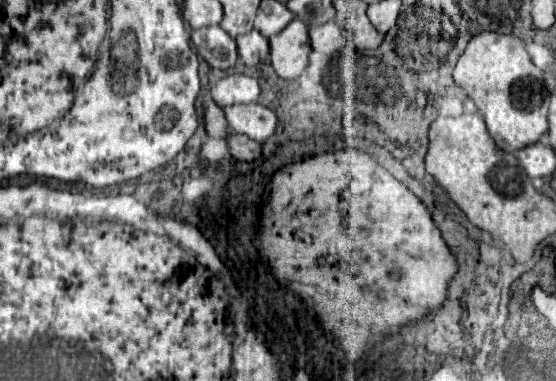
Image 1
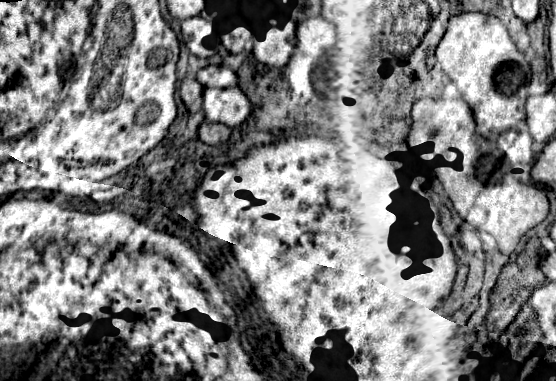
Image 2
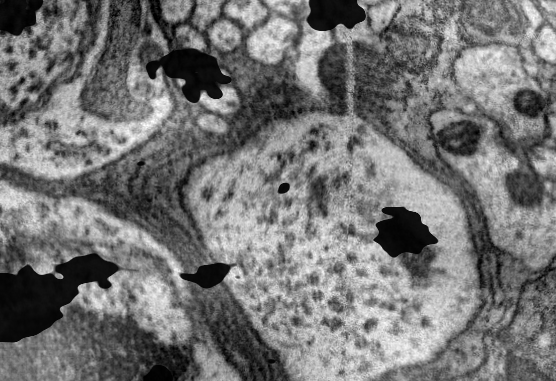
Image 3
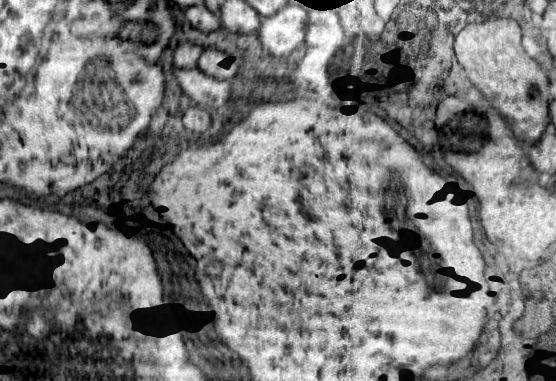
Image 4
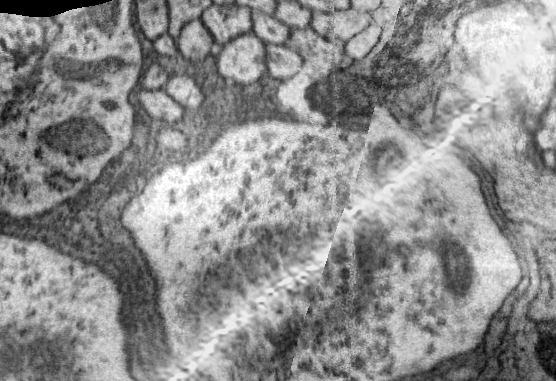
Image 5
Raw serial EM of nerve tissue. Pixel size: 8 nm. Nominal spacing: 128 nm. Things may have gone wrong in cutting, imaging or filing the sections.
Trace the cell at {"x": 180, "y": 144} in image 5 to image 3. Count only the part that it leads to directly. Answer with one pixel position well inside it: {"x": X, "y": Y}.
{"x": 211, "y": 123}

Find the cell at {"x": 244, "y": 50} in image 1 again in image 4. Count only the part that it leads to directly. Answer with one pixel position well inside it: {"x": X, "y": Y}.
{"x": 238, "y": 16}

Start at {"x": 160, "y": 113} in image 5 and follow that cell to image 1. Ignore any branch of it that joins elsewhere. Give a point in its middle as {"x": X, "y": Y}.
{"x": 259, "y": 123}

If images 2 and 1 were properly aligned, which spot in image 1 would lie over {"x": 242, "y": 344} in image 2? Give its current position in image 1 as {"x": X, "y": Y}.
{"x": 229, "y": 330}

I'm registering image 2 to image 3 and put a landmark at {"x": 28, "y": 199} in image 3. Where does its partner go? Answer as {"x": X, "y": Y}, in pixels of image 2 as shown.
{"x": 50, "y": 221}

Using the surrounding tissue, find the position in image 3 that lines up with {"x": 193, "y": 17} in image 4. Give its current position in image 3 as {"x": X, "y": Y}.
{"x": 173, "y": 34}

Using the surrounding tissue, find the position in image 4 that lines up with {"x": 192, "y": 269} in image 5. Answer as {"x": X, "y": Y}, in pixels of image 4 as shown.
{"x": 200, "y": 247}

